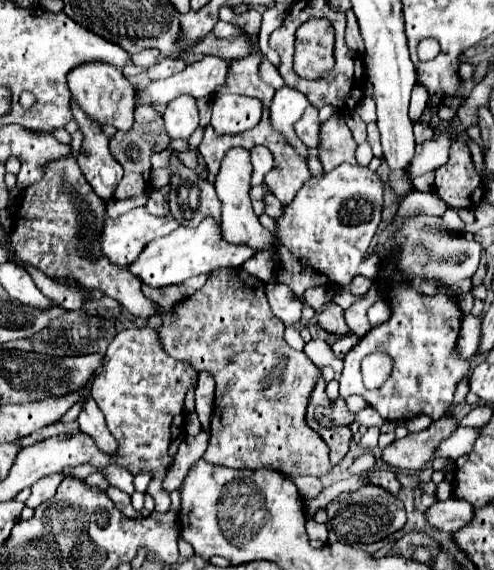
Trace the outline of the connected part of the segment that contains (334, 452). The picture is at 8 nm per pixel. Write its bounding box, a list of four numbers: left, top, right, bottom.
[309,421,351,463]

